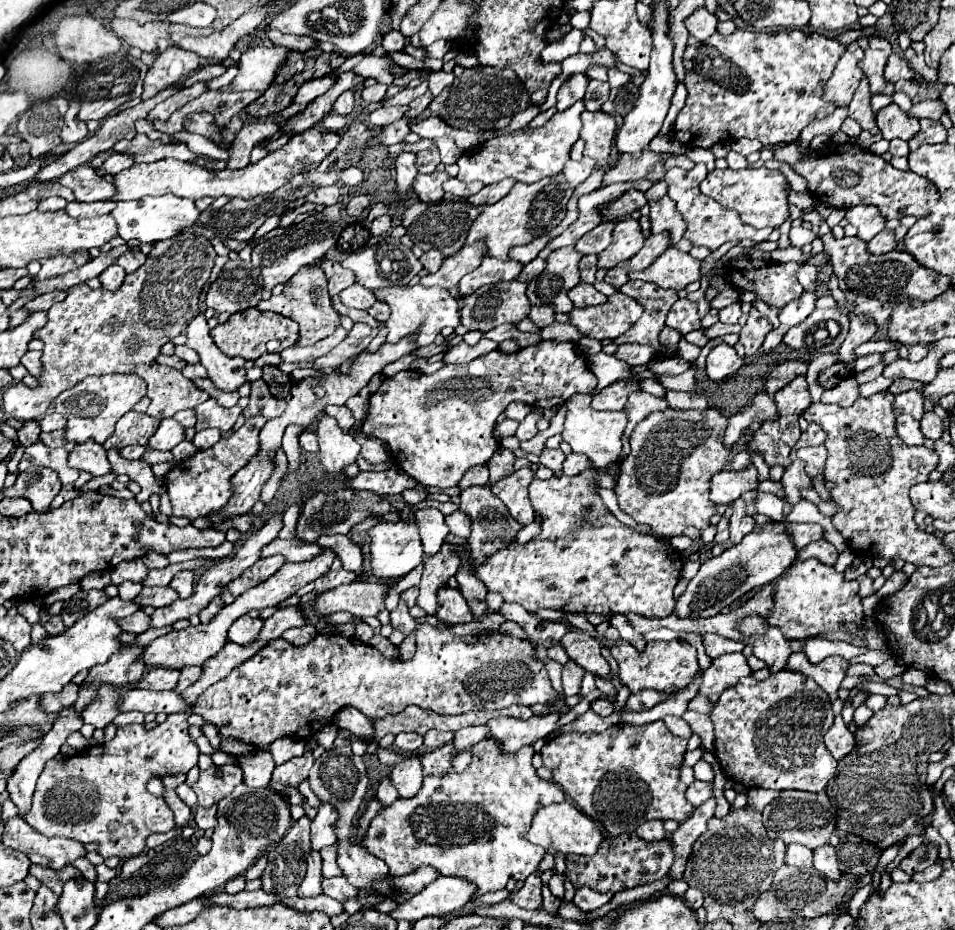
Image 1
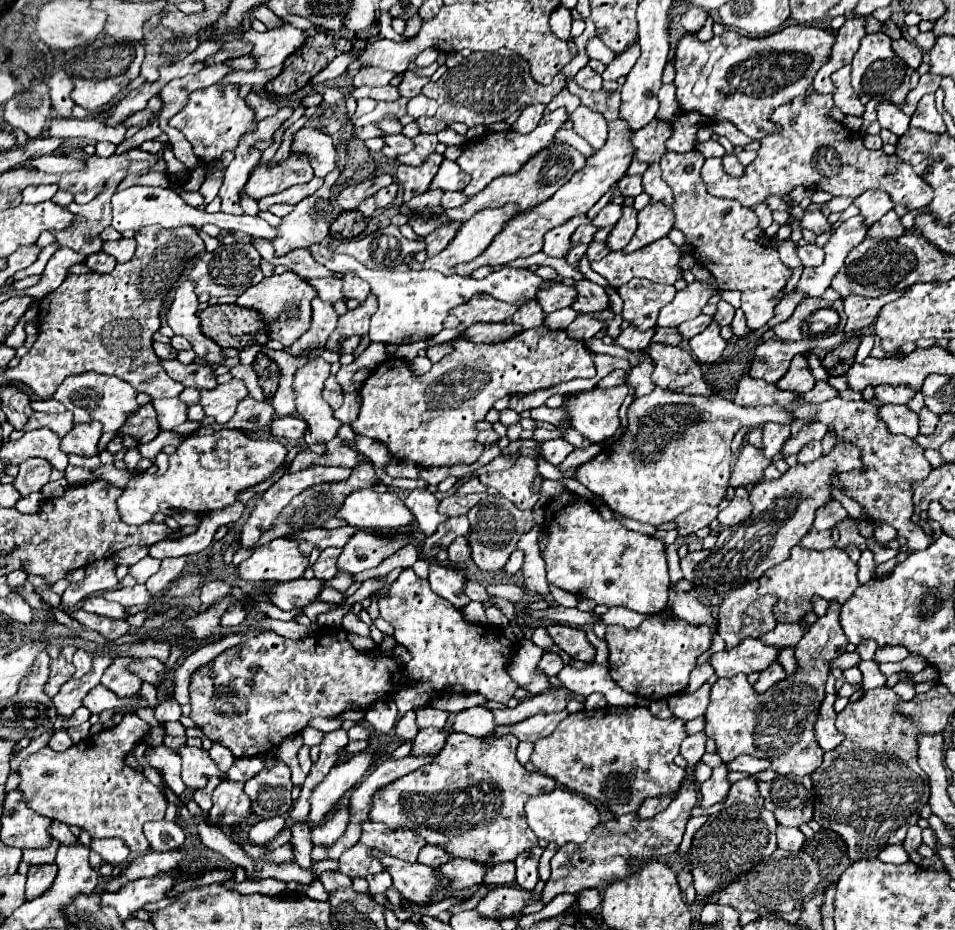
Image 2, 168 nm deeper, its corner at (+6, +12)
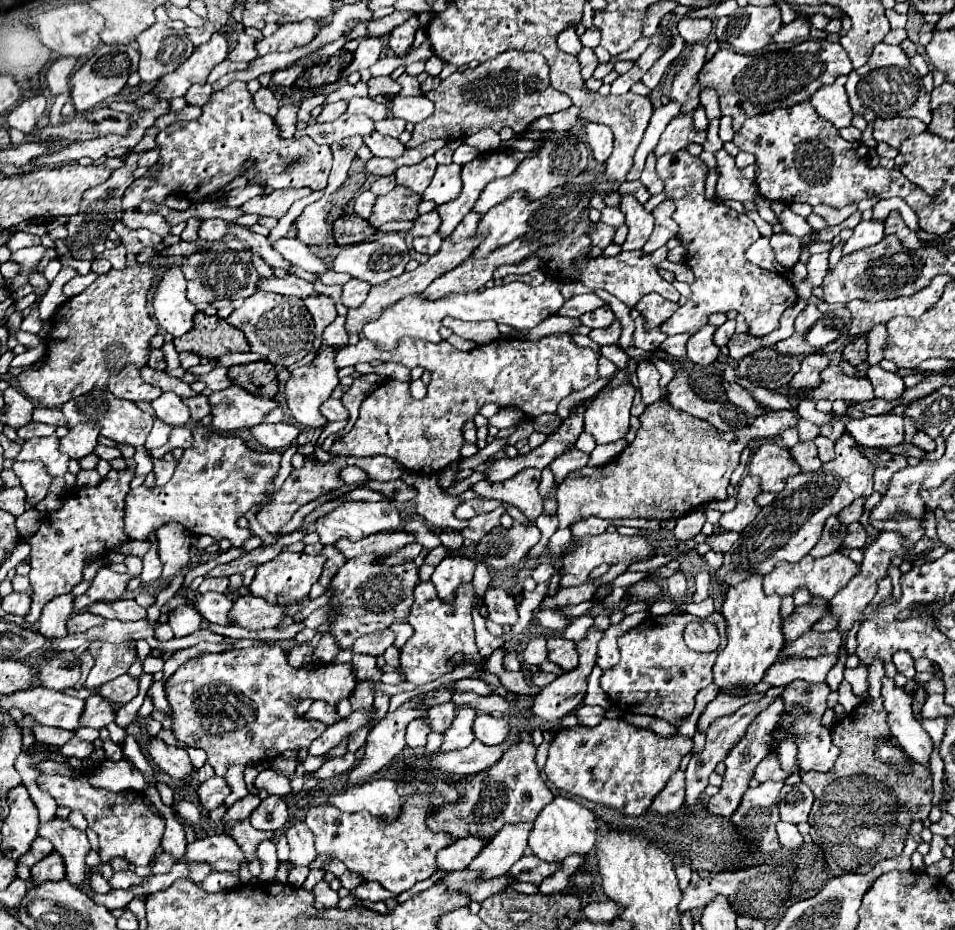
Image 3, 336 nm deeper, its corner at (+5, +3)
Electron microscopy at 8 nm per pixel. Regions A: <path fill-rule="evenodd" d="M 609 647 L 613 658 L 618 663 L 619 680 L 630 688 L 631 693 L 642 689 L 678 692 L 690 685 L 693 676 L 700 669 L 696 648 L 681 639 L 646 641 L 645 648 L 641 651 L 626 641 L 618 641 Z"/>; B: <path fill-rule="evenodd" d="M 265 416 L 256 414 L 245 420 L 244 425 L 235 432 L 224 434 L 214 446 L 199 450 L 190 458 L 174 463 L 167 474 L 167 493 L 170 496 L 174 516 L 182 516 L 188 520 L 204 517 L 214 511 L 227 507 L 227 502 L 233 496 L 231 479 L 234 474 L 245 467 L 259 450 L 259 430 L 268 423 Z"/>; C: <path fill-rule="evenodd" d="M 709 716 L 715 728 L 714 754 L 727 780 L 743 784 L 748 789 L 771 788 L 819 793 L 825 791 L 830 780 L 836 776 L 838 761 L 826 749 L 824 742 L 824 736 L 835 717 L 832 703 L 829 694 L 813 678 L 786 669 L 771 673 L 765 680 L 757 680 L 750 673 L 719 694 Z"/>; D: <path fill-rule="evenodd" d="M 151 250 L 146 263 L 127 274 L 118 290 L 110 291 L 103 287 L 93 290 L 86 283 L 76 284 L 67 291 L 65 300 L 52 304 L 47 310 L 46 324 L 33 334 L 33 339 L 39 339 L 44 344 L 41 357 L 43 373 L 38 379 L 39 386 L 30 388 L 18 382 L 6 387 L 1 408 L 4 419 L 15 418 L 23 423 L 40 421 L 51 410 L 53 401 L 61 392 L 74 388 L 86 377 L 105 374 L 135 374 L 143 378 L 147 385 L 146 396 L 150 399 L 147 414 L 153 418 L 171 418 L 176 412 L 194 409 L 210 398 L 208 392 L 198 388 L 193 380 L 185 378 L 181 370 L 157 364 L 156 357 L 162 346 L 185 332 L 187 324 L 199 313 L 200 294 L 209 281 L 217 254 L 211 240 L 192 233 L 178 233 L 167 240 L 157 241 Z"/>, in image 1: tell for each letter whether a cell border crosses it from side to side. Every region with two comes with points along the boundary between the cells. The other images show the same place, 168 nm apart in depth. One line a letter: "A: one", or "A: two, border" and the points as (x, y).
A: one
B: one
C: one
D: one

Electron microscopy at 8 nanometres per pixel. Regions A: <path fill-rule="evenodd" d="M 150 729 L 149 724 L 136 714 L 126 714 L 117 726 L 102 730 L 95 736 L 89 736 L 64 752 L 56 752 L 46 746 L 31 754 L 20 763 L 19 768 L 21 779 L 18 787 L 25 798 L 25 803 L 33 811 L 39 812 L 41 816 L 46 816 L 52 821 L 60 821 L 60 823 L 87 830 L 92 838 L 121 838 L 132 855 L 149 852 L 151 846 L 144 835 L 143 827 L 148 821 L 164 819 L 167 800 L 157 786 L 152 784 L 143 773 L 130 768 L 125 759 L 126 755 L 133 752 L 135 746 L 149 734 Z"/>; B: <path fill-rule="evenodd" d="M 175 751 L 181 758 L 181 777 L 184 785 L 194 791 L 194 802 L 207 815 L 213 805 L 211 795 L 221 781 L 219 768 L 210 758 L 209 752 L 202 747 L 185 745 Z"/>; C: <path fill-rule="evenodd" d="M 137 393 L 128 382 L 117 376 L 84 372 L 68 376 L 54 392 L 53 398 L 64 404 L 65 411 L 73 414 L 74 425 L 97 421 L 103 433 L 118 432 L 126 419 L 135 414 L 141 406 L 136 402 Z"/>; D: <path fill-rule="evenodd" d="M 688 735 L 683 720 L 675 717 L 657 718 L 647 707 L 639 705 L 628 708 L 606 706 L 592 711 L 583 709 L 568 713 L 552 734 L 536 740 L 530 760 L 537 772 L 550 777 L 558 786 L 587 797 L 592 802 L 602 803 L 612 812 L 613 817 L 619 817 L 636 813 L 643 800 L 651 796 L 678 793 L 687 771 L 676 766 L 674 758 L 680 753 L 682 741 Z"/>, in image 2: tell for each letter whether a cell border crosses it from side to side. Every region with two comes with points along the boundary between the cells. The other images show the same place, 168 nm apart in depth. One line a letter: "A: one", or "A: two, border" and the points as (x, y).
A: one
B: two, border (220, 777), (217, 775), (211, 776), (203, 787), (194, 791)
C: one
D: one

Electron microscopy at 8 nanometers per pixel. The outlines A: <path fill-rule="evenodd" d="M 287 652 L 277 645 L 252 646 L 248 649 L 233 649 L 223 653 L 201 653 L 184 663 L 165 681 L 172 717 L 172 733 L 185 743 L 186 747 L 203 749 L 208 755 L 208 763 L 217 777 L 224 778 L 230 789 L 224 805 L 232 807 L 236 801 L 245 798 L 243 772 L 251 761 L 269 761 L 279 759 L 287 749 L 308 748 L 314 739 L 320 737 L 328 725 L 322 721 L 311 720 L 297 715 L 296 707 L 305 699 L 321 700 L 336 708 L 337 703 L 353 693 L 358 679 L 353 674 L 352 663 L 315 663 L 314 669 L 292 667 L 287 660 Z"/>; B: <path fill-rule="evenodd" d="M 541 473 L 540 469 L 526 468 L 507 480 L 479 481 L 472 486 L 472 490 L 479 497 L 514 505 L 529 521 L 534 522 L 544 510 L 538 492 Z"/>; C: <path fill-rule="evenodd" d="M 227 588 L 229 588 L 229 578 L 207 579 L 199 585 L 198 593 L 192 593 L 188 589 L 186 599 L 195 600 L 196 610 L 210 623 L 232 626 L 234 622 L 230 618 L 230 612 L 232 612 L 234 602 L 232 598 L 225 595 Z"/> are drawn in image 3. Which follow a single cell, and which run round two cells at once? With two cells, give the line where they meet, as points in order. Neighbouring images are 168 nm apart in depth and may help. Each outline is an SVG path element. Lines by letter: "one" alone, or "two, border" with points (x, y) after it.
A: one
B: one
C: two, border (198, 592), (216, 591), (224, 594)

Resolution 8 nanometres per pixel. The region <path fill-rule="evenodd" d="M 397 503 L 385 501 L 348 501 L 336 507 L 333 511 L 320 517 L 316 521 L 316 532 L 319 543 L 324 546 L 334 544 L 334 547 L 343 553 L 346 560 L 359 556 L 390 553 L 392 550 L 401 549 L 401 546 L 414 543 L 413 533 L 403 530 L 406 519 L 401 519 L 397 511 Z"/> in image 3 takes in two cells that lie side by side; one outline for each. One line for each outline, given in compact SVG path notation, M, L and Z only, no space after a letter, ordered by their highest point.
M348 501L336 507L333 511L320 517L316 521L316 532L319 543L324 546L336 543L339 538L346 537L350 541L360 541L363 537L372 536L374 533L392 532L402 530L406 519L401 519L397 511L397 503L385 501Z
M397 530L392 532L374 533L372 536L363 537L360 541L350 541L346 537L339 538L334 547L343 553L346 560L355 559L359 556L390 553L392 550L401 549L401 546L414 543L416 540L413 533Z

